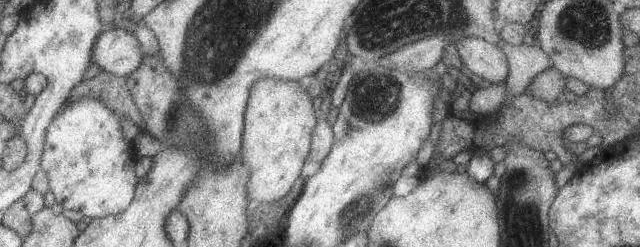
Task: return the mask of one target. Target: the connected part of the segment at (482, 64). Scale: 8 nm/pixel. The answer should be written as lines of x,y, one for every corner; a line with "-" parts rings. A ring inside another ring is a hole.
462,36
455,47
458,49
463,66
466,66
472,74
492,85
506,81
510,65
500,46
481,38

